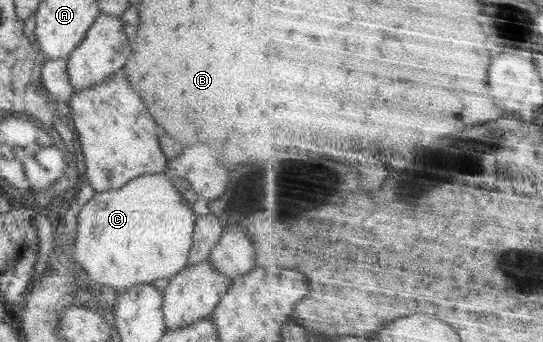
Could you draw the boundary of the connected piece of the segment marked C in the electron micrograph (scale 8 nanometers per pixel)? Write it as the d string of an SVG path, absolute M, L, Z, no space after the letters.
M165 173L140 175L120 188L96 192L78 214L73 259L92 282L112 286L117 293L156 279L172 278L188 266L194 226L199 217L191 205Z

